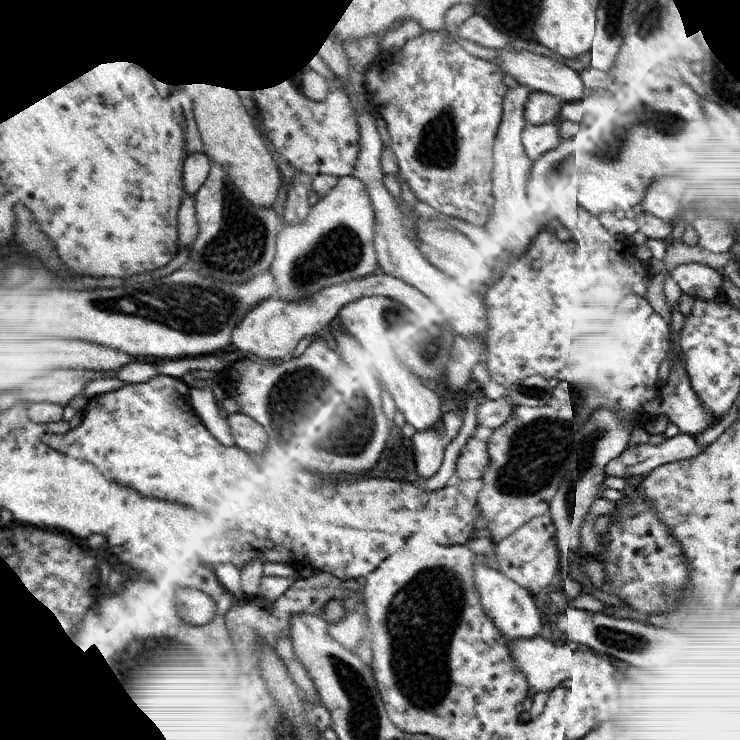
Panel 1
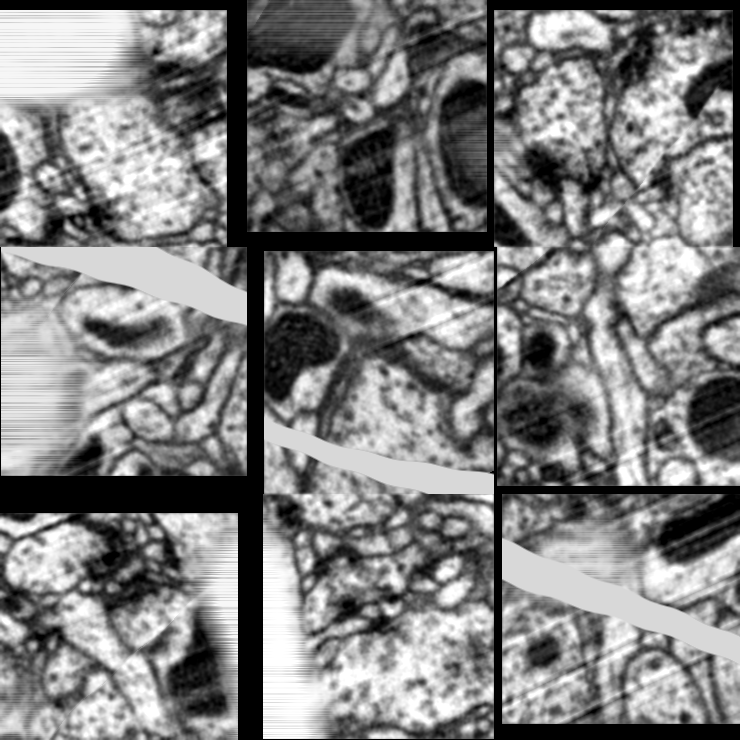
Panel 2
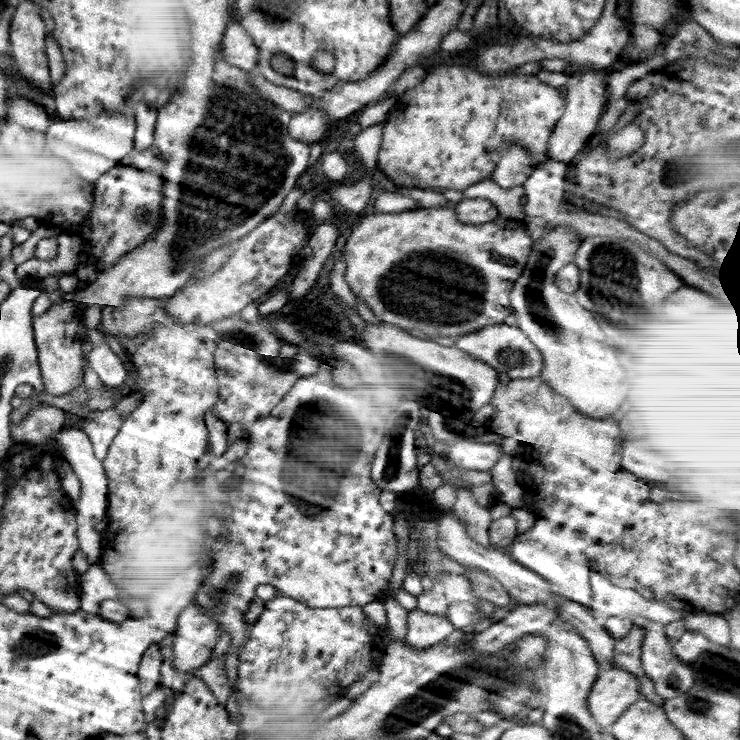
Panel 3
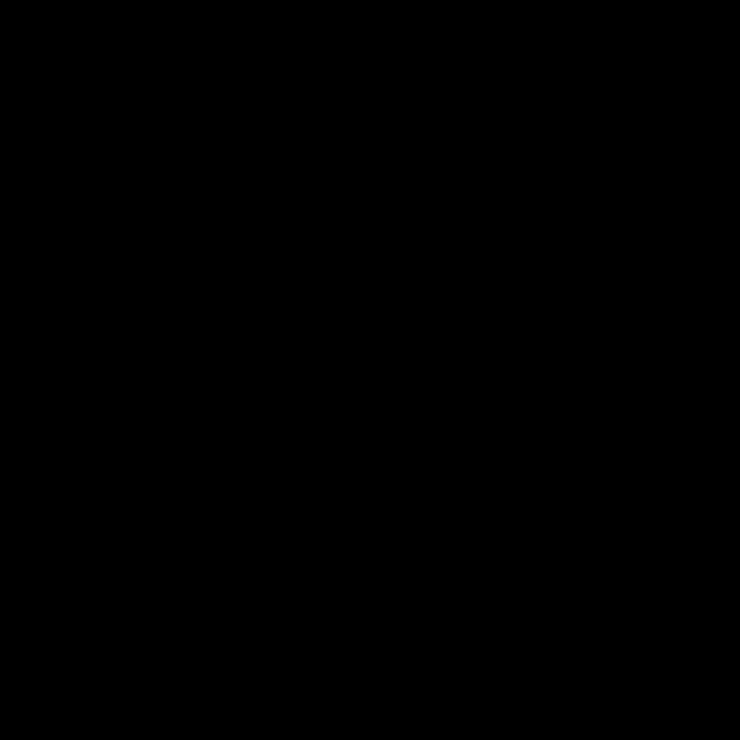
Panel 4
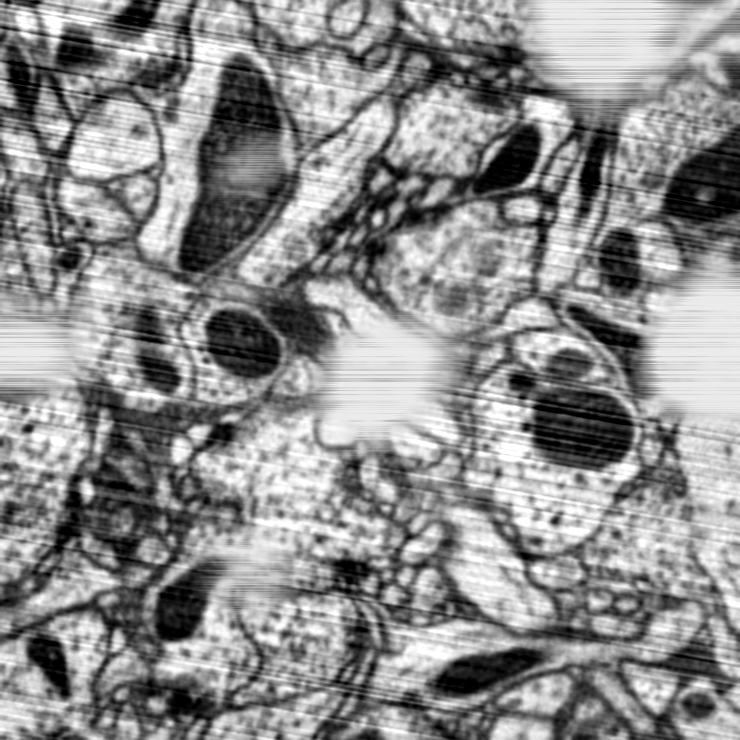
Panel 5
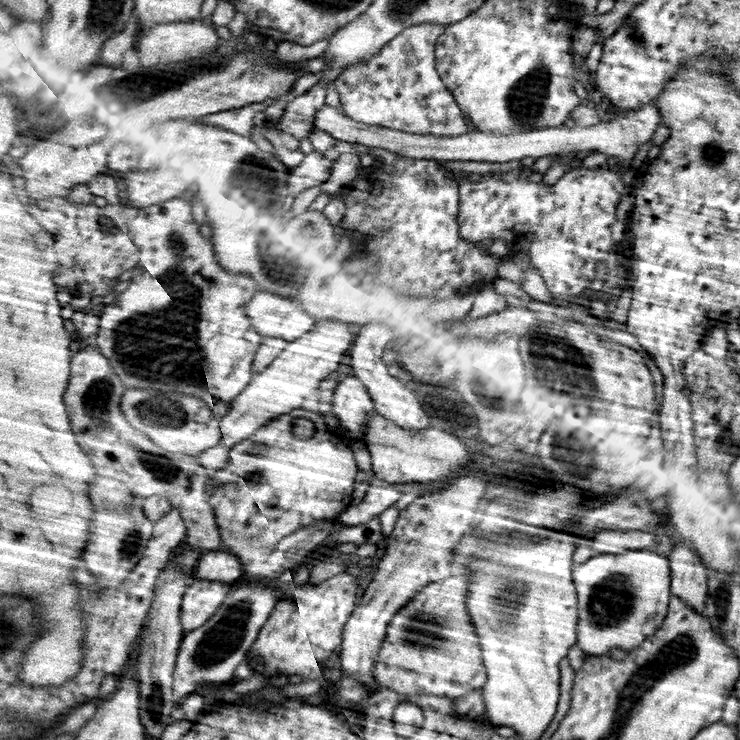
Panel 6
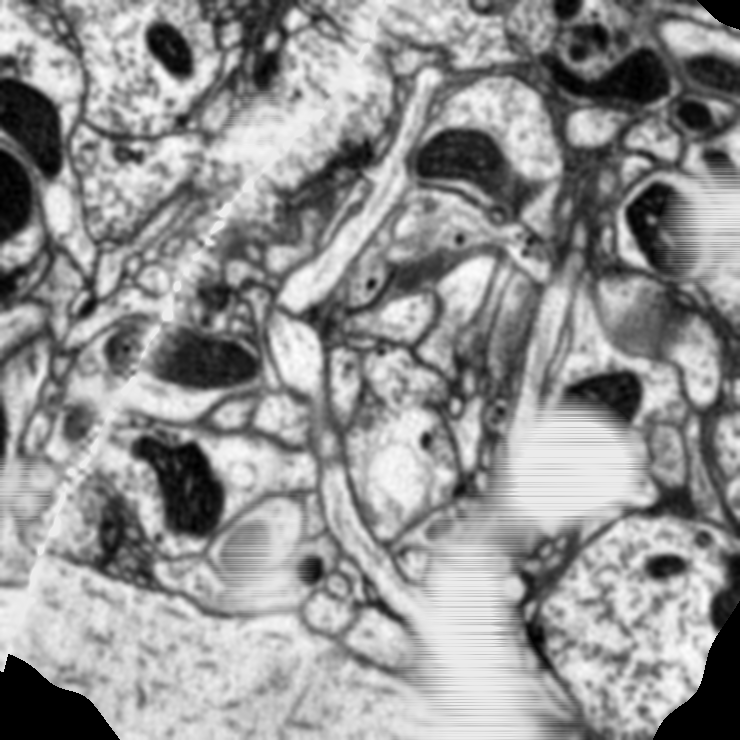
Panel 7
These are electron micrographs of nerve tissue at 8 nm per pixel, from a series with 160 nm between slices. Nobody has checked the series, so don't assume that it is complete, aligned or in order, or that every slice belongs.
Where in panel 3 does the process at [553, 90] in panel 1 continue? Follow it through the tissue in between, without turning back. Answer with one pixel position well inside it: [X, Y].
[615, 691]

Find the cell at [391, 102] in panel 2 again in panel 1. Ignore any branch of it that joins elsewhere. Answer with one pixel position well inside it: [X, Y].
[429, 446]

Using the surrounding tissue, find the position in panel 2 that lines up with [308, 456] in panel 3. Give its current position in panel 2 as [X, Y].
[285, 15]

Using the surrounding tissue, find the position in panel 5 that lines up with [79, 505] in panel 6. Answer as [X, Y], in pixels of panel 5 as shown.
[666, 276]

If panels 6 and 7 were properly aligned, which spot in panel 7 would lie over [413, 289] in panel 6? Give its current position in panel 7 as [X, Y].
[308, 249]

